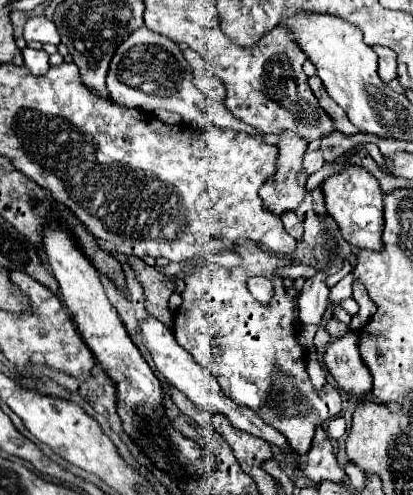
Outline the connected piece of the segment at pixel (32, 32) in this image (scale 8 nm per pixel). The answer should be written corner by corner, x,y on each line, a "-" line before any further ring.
34,16
26,22
24,26
24,38
26,42
42,42
42,44
60,44
60,36
58,30
54,26
52,20
48,20
46,16

